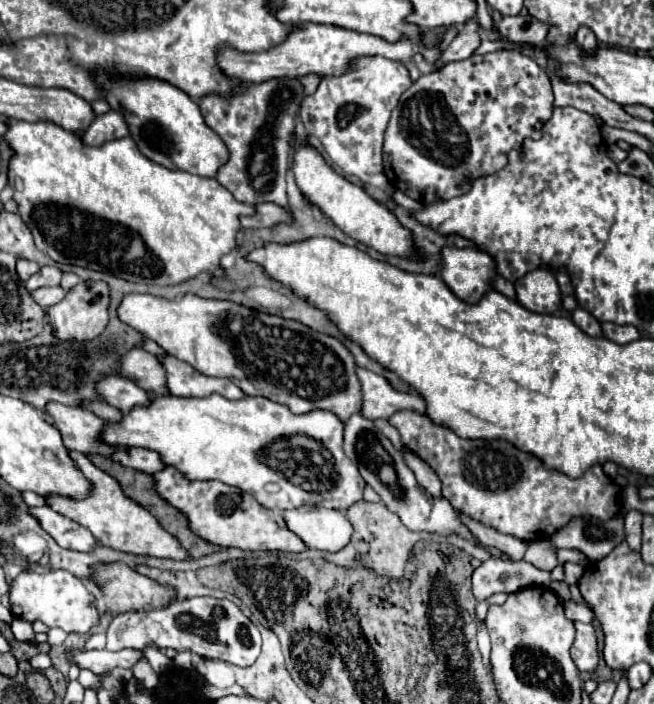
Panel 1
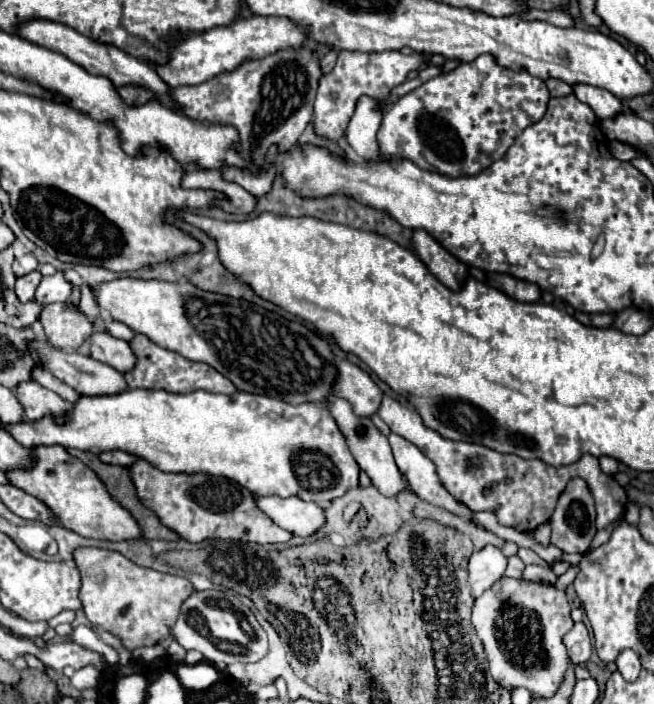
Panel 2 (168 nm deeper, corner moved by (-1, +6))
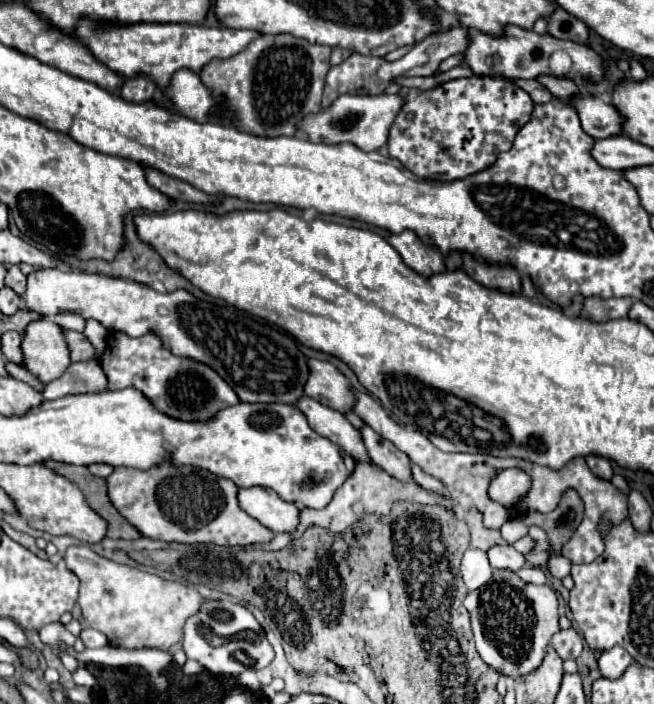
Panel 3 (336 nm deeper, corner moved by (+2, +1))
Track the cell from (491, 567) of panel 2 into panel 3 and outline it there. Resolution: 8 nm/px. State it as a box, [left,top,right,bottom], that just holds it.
[461,549,493,591]

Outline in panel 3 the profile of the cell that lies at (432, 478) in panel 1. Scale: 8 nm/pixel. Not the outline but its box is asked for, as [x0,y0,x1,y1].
[359,425,413,481]

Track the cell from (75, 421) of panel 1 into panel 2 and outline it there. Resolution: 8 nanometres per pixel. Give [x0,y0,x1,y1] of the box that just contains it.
[16,380,74,422]

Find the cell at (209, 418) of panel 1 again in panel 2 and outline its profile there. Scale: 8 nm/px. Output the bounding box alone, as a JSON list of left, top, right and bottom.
[8,390,358,504]

